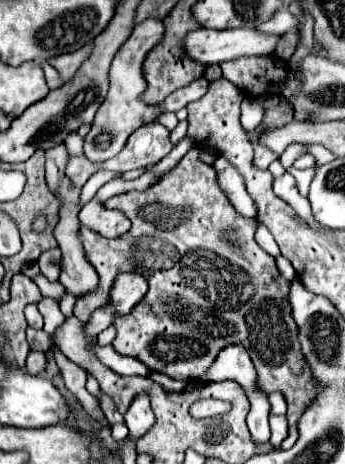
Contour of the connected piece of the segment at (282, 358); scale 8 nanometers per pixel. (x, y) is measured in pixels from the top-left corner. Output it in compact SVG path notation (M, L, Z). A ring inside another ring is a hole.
M197 147L192 148L178 162L178 166L166 176L162 176L150 190L112 196L104 202L104 206L122 210L130 218L132 228L116 240L102 238L86 226L80 228L80 238L84 242L86 256L100 276L100 288L76 300L74 316L80 322L86 322L94 308L104 308L110 302L110 288L118 274L140 272L148 282L146 296L130 310L130 314L114 318L114 326L118 332L112 346L118 354L138 358L152 370L176 380L202 380L204 372L210 368L210 364L222 348L230 344L240 344L242 338L254 338L254 346L262 344L260 388L264 392L280 390L286 396L286 417L290 424L290 432L288 438L282 442L282 448L292 448L298 440L296 424L304 414L306 406L310 406L312 398L316 398L316 394L322 390L322 386L314 378L298 342L298 326L292 318L290 302L286 302L290 282L282 278L274 258L268 252L264 252L254 240L258 222L254 218L240 216L234 210L234 206L230 206L228 198L222 194L216 182L214 168L200 160ZM258 336L262 338L262 342L256 342Z

